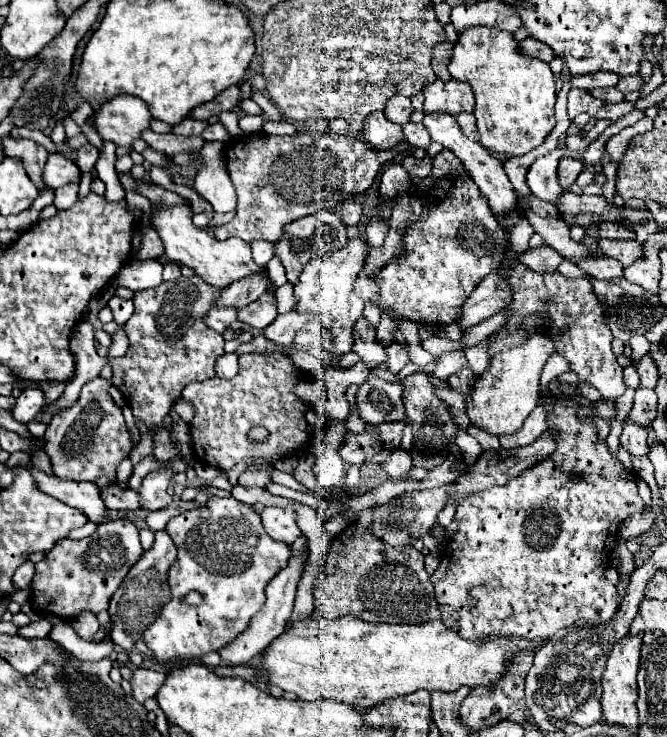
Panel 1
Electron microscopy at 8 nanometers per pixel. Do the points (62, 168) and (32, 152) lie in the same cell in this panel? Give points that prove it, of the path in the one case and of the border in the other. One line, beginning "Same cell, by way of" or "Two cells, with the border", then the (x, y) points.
Two cells, with the border (49, 154), (46, 166), (44, 167), (43, 174), (44, 181), (46, 182), (46, 185), (48, 185), (49, 188)

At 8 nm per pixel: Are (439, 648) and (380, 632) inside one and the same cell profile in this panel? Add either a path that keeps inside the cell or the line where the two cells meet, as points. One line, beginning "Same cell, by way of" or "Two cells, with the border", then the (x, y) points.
Same cell, by way of (411, 642)

